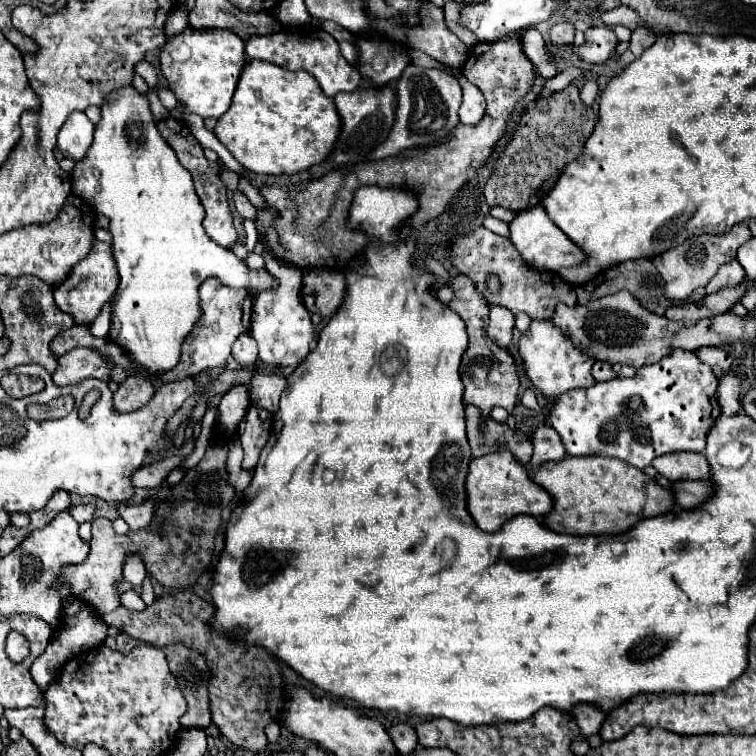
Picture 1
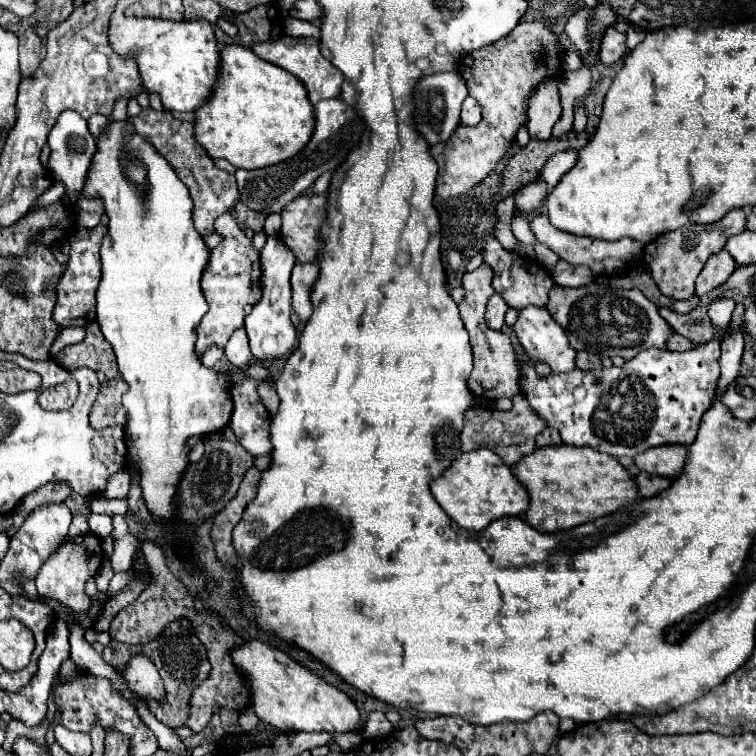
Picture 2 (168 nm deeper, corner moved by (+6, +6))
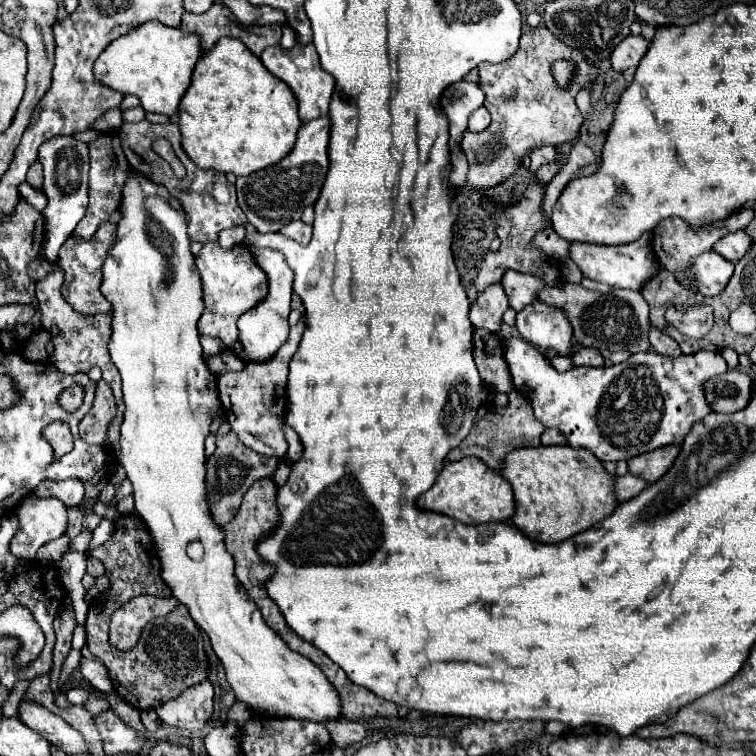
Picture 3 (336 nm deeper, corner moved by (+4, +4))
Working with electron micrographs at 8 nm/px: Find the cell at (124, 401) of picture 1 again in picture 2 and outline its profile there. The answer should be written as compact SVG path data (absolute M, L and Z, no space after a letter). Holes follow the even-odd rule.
M120 376L114 380L104 380L100 384L98 398L90 410L90 426L94 430L102 430L108 426L124 426L126 412L120 404L120 398L126 390L128 386Z

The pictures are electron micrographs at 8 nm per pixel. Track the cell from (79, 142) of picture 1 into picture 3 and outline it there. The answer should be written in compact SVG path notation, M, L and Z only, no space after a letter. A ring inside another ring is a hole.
M54 136L40 146L38 160L44 166L42 190L48 196L48 206L44 210L46 244L44 244L42 256L54 264L58 260L60 246L74 232L76 224L82 220L88 206L88 170L90 170L88 144L74 136Z

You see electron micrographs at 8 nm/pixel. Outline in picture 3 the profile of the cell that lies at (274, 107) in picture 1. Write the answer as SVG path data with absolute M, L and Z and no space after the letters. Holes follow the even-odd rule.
M222 38L212 50L202 54L202 60L194 70L192 84L180 102L178 116L184 144L182 148L192 158L192 162L198 168L212 168L222 174L234 172L236 176L246 176L250 172L262 170L290 154L290 148L296 144L298 128L302 126L298 116L298 100L294 100L290 88L286 88L282 80L270 76L270 72L262 68L260 58L254 56L236 38Z

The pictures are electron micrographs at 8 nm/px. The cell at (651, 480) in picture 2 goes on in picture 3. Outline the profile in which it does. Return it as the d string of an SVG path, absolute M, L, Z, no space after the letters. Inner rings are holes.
M626 474L622 478L616 478L618 480L618 500L624 502L624 500L630 500L634 496L638 496L644 488L648 488L648 482L634 476L634 474Z

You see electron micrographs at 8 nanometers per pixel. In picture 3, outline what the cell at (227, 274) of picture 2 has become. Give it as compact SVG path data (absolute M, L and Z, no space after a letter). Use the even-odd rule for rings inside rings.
M218 240L204 244L202 252L196 256L196 266L202 276L206 304L206 310L198 322L198 332L200 336L220 338L226 346L230 346L238 338L238 318L250 308L254 308L268 294L266 274L256 264L254 254L248 250L246 244L222 248Z

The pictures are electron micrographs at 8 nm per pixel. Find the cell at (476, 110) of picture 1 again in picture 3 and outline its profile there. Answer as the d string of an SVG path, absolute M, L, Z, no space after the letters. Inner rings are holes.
M480 106L478 110L474 110L474 112L470 114L468 130L470 130L470 132L482 132L482 130L488 128L488 124L490 124L490 112L488 112L484 106Z

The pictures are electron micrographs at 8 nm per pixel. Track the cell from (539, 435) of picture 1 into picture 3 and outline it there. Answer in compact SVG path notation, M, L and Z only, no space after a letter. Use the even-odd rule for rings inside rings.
M554 428L544 430L544 434L542 434L542 444L544 444L544 446L550 446L550 444L564 444L564 442L566 442L566 438L562 436L562 432L558 432L558 430L554 430Z

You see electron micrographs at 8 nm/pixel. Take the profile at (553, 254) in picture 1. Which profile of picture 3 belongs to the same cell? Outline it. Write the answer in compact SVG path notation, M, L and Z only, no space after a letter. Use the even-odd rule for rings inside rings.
M650 234L640 236L634 242L620 244L620 246L604 246L604 244L586 244L586 242L570 242L568 248L570 258L578 264L586 278L604 282L612 288L628 288L628 290L642 290L646 280L660 272L654 254L650 252Z

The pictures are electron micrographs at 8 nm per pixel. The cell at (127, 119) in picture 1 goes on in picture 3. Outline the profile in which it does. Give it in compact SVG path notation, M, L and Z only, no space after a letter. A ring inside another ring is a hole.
M132 170L122 188L122 202L118 210L122 218L118 220L114 246L102 266L104 282L100 286L104 298L112 304L112 336L108 348L110 358L122 376L126 406L124 422L120 426L120 452L116 458L134 486L134 508L144 518L152 534L162 562L162 580L172 590L172 596L188 608L194 622L208 634L212 648L226 670L226 680L232 686L236 700L246 702L256 714L280 720L294 718L320 724L338 720L342 716L342 702L336 688L326 680L316 664L290 650L286 642L266 626L258 606L250 602L246 590L234 576L234 560L226 552L222 528L210 520L204 484L204 440L210 434L210 424L222 410L222 404L218 400L216 376L206 366L196 330L196 324L204 314L202 280L196 268L196 258L190 250L192 240L182 204L170 196L162 184L156 184ZM194 540L204 546L204 556L198 562L186 554L188 544Z

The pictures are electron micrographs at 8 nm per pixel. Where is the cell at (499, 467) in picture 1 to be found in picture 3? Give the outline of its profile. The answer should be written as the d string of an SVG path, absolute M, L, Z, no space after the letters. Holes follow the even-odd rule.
M470 456L444 464L434 486L420 496L420 508L446 514L468 526L482 522L506 522L514 516L514 494L512 486L500 472L490 470L482 460Z

